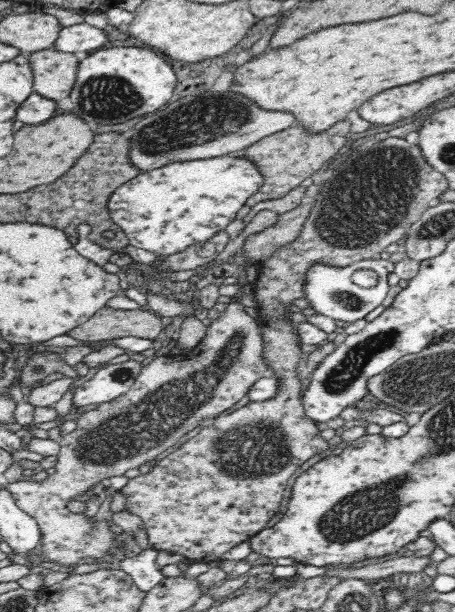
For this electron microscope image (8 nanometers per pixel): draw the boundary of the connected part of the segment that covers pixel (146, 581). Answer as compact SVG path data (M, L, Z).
M154 549L135 551L133 555L117 558L115 561L120 563L123 571L132 576L141 592L148 593L164 577L162 571L157 569L157 554Z

